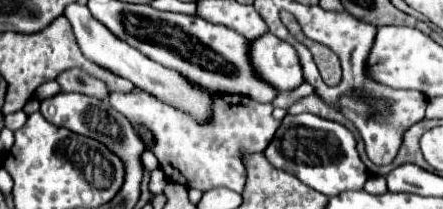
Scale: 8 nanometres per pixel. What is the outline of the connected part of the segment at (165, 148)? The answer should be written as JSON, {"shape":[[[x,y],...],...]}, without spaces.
{"shape":[[[142,90],[112,92],[112,108],[124,114],[132,128],[146,126],[152,136],[152,152],[160,162],[162,172],[170,182],[182,184],[188,190],[196,186],[224,186],[234,192],[244,190],[244,156],[248,152],[262,152],[272,140],[280,122],[272,118],[272,104],[260,104],[242,94],[216,94],[212,112],[220,112],[212,124],[198,124],[188,114],[160,102]]]}

